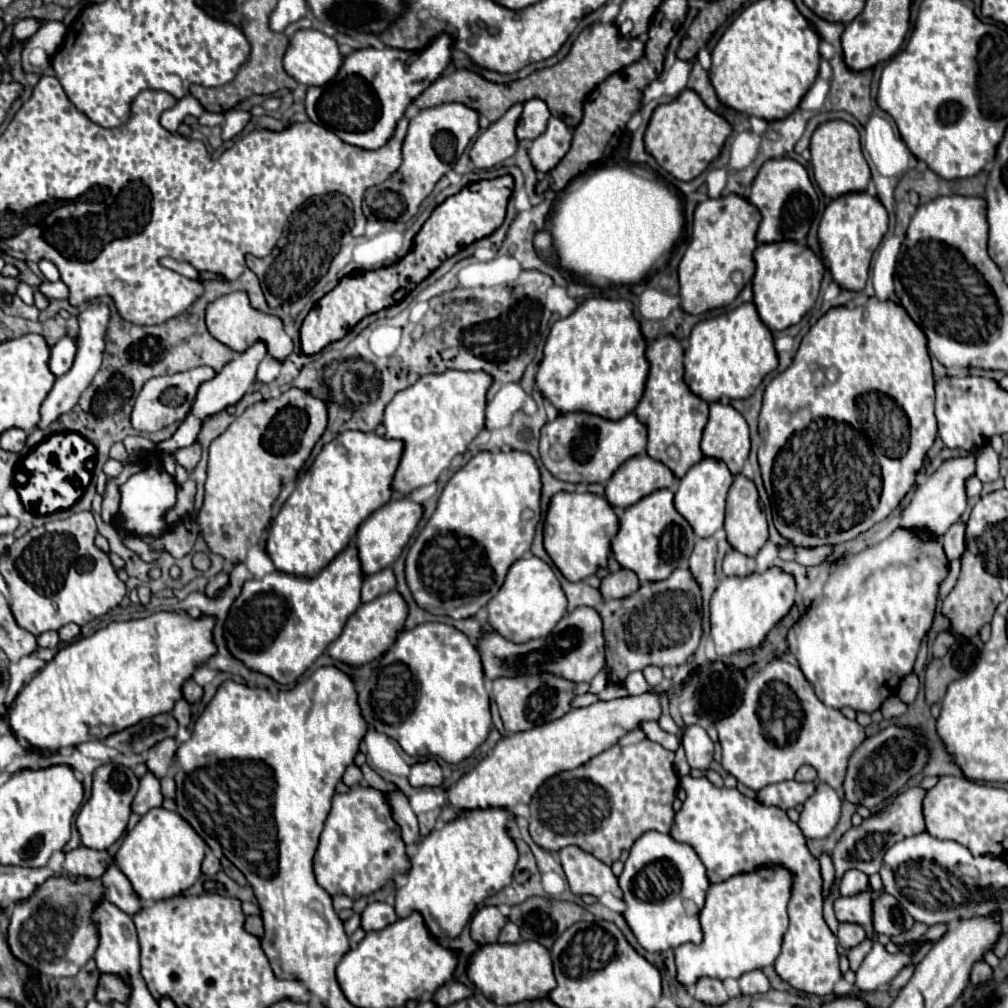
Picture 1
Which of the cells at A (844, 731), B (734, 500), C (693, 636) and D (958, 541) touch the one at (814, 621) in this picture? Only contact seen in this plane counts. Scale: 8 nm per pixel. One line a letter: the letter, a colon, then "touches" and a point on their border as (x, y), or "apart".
A: touches (813, 689)
B: apart
C: apart
D: touches (944, 552)

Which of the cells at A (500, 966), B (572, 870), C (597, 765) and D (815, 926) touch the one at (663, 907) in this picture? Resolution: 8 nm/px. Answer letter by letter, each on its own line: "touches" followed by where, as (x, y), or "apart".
A: apart
B: touches (620, 887)
C: touches (645, 833)
D: touches (696, 855)

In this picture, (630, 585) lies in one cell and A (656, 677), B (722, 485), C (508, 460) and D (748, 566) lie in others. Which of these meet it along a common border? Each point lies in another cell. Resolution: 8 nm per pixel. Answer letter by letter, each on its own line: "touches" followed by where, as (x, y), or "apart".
A: apart
B: apart
C: apart
D: apart

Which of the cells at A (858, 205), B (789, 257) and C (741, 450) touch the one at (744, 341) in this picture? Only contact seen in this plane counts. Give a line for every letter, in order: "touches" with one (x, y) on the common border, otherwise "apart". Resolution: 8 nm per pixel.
A: apart
B: touches (760, 317)
C: touches (720, 400)

